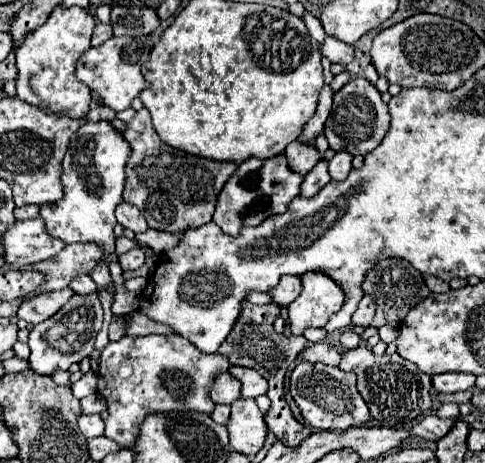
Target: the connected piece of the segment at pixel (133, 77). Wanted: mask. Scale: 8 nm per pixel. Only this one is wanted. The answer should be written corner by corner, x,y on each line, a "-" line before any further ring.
111,37
99,47
91,47
79,61
75,75
81,83
85,83
95,95
103,99
107,107
113,111
123,111
131,105
131,101
147,87
147,81
141,75
141,65
147,61
151,47
145,37

